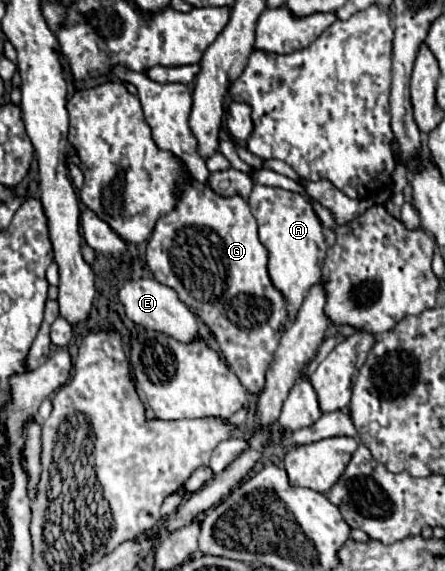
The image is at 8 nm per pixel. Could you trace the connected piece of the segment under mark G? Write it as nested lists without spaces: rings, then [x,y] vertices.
[[[197,180],[179,194],[179,204],[173,212],[157,220],[151,234],[151,246],[147,244],[147,266],[155,280],[173,288],[179,300],[207,324],[229,368],[237,374],[249,394],[259,394],[265,388],[265,372],[281,338],[279,330],[287,322],[285,296],[273,286],[267,264],[268,252],[257,236],[257,220],[253,218],[247,200],[241,196],[219,196]]]

